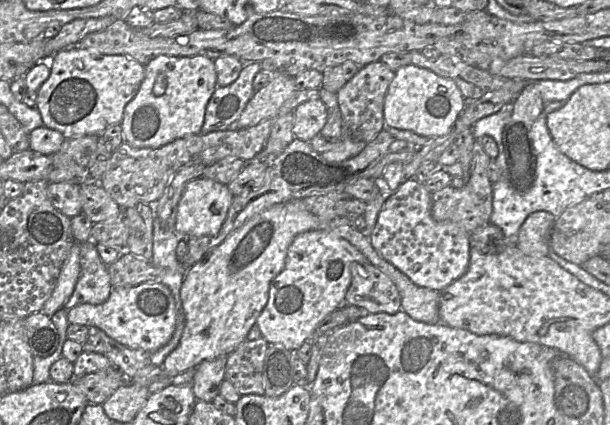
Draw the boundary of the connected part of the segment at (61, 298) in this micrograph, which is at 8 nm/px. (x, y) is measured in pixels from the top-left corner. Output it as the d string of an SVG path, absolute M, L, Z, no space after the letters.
M74 242L69 255L64 262L56 285L42 308L42 312L49 317L64 307L71 297L80 276L80 243Z

